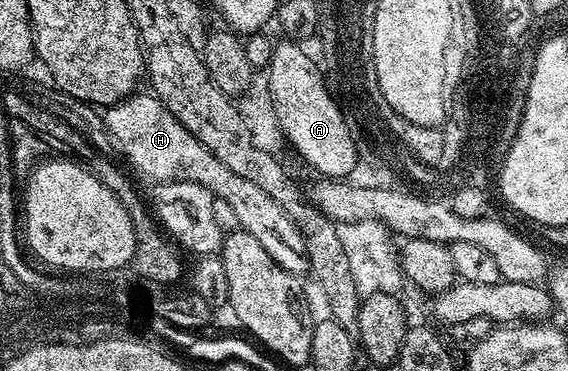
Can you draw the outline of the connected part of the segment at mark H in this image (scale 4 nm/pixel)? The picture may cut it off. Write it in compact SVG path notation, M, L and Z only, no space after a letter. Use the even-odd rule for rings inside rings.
M135 92L128 98L109 107L106 114L106 130L110 133L112 141L118 145L120 153L126 157L125 165L131 171L143 174L146 178L151 178L151 183L159 182L191 182L192 184L204 184L208 192L212 192L215 198L224 200L227 204L232 204L232 209L236 211L236 220L241 230L256 236L260 240L262 247L284 268L289 274L295 276L304 275L309 271L310 261L304 248L304 240L300 240L300 232L292 220L288 220L288 215L284 213L284 208L264 192L264 188L259 188L252 184L252 180L244 180L244 176L236 176L228 164L220 164L172 112L153 93Z

